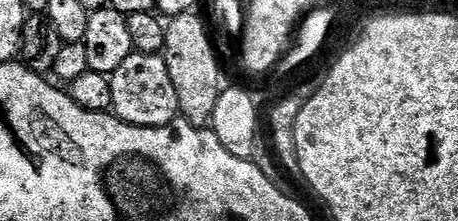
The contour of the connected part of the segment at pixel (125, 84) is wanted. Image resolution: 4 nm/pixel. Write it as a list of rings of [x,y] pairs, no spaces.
[[[131,53],[110,75],[112,86],[111,109],[118,119],[141,128],[159,128],[168,125],[179,115],[179,99],[168,73],[165,57],[160,54]]]

